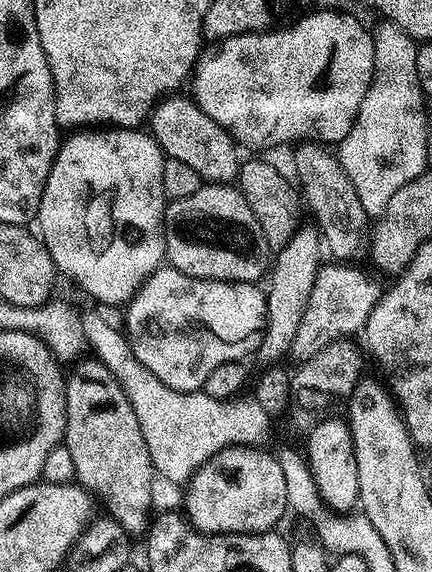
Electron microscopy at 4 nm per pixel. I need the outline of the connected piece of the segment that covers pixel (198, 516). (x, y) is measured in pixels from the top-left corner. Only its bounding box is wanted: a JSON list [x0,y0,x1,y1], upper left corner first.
[182,446,290,535]

